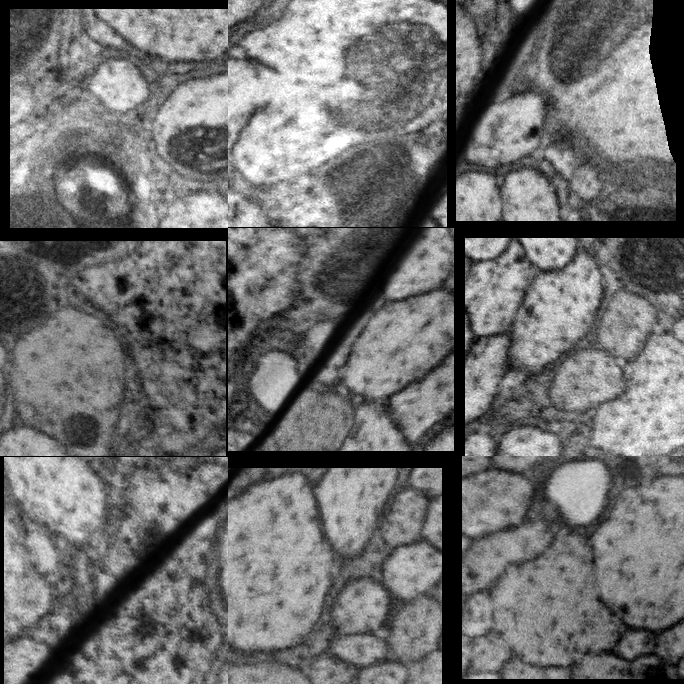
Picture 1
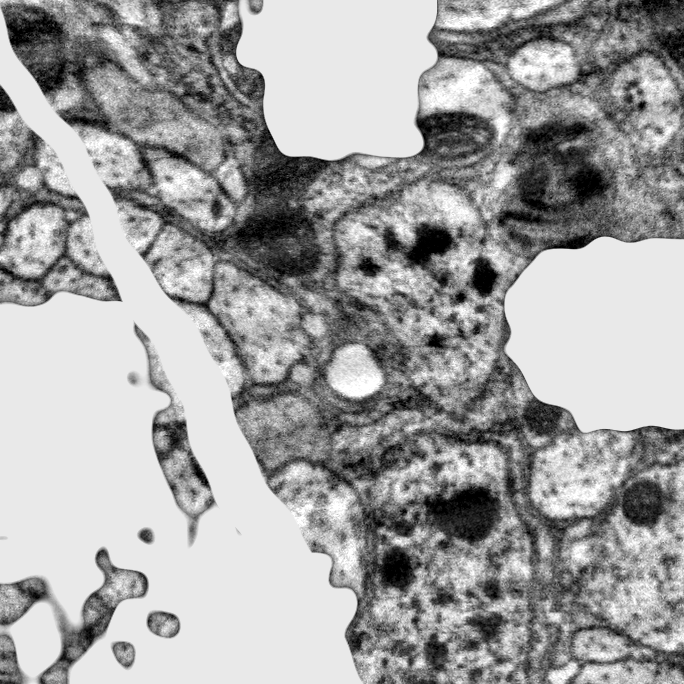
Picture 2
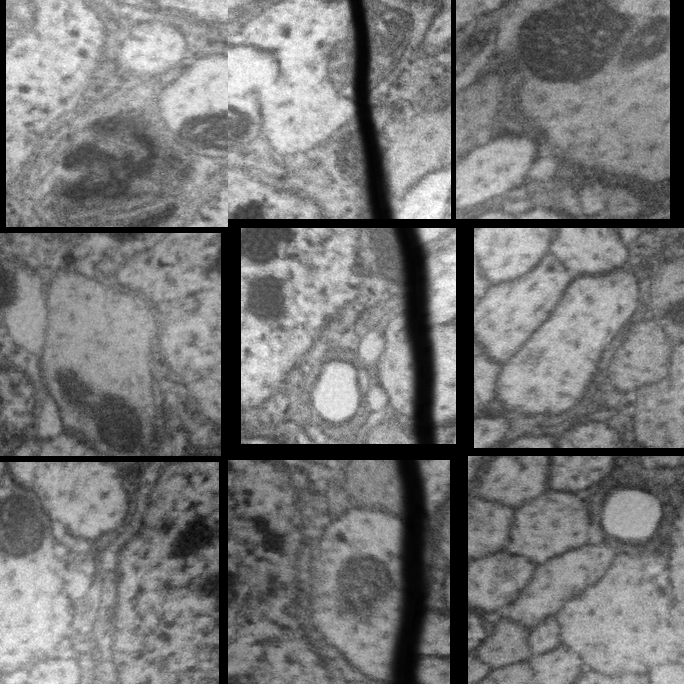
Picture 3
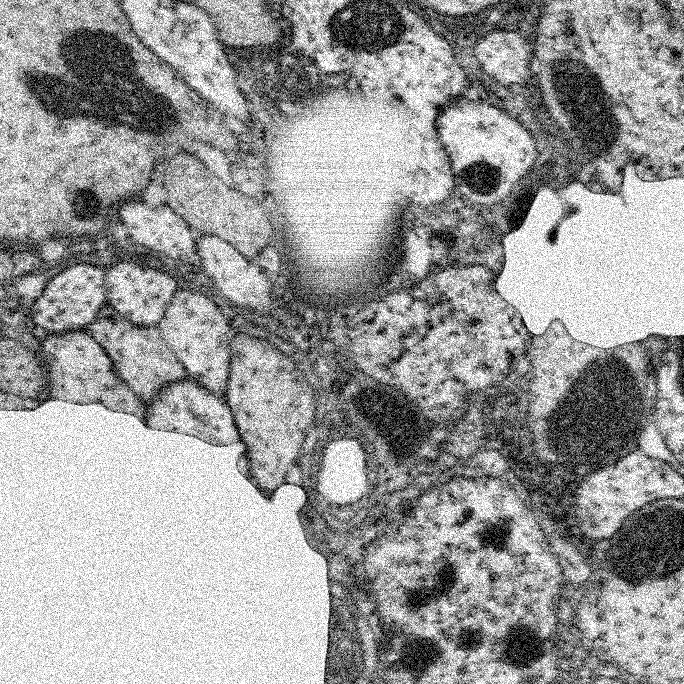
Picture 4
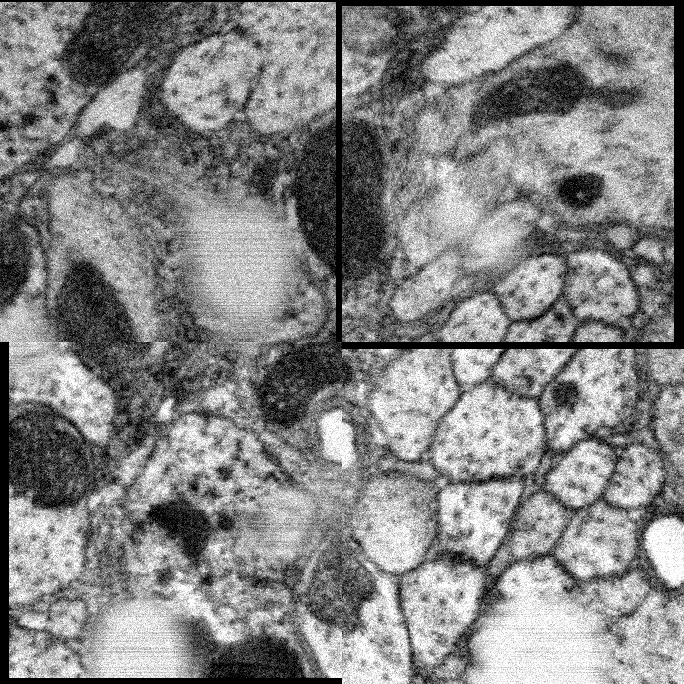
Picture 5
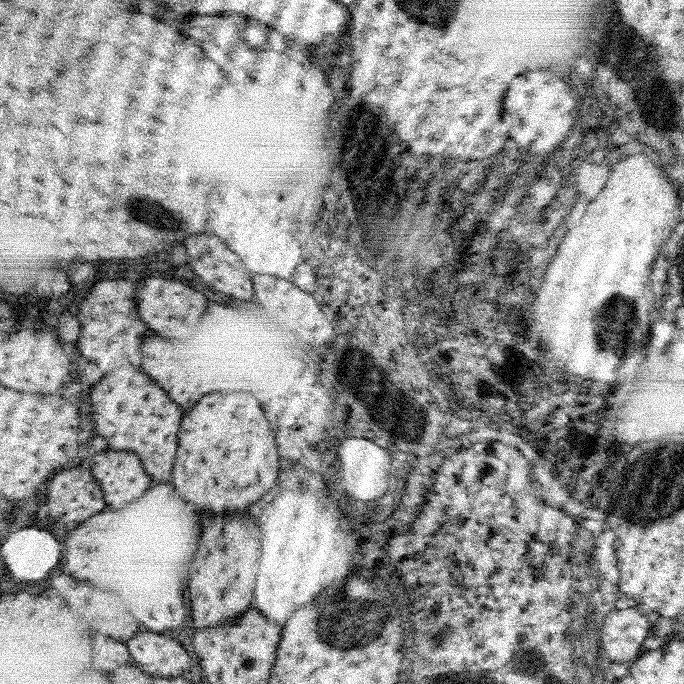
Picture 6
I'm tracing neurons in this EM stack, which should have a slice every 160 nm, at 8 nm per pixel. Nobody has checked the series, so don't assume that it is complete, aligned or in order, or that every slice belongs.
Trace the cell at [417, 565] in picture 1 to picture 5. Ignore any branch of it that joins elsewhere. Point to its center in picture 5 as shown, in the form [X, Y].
[526, 588]

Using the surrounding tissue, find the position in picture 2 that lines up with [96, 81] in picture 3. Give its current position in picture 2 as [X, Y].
[590, 81]

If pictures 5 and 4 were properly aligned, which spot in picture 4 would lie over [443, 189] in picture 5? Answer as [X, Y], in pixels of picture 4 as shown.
[238, 206]

